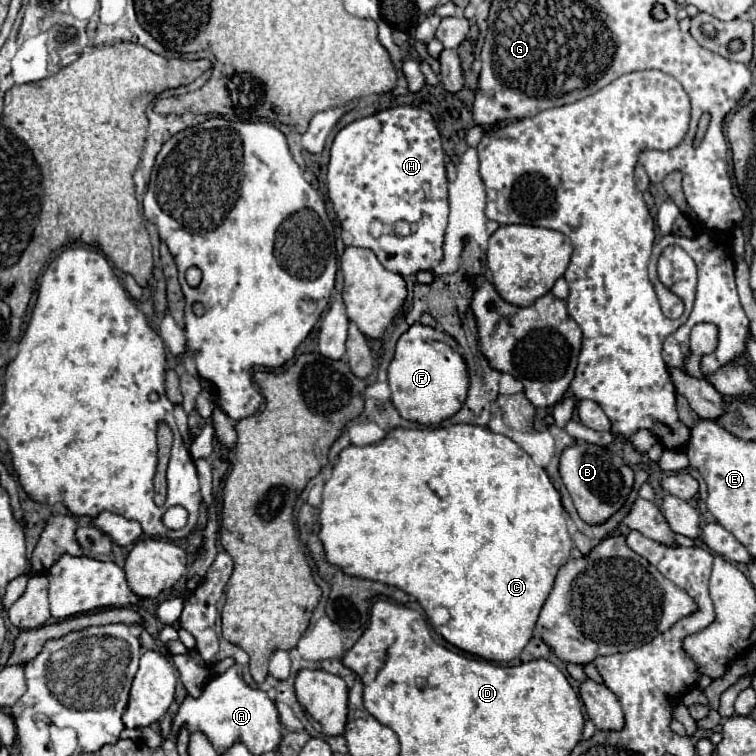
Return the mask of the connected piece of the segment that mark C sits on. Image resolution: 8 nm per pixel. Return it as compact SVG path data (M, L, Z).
M454 424L448 428L426 428L426 430L396 428L396 430L388 432L388 436L380 444L372 444L372 446L364 446L364 448L362 446L344 448L340 452L338 464L334 466L332 478L324 484L322 506L320 506L320 534L318 536L324 544L328 562L340 566L346 574L400 588L406 594L416 596L416 600L422 604L426 614L430 614L438 606L448 608L452 618L448 624L440 626L440 634L444 636L444 640L468 654L480 656L490 662L510 662L530 642L530 638L534 634L534 624L542 610L542 604L546 602L546 598L554 586L556 572L560 570L560 566L564 566L570 560L570 550L574 546L572 538L568 534L564 516L562 516L560 494L552 486L546 470L536 466L532 462L532 458L510 438L496 434L482 426L472 426L472 424Z

